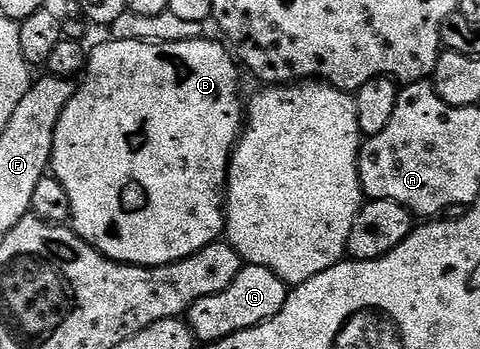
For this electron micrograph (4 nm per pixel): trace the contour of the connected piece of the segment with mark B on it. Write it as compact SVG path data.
M199 36L192 40L180 40L179 42L141 42L138 38L132 40L120 40L114 38L110 42L102 42L95 50L91 49L88 54L88 61L84 71L84 77L81 79L80 85L77 87L75 94L71 98L71 102L63 110L63 114L56 124L54 134L54 150L51 152L50 166L52 167L53 177L58 179L68 194L68 200L71 202L70 216L72 219L72 229L75 234L82 237L92 248L96 248L106 258L111 258L113 262L124 262L128 266L167 266L173 262L179 262L185 258L192 257L196 252L200 252L204 248L208 248L213 242L219 241L223 237L226 229L226 173L230 171L230 156L237 146L239 137L244 129L244 98L238 95L238 70L239 63L236 61L233 53L221 41L213 42L210 38Z

